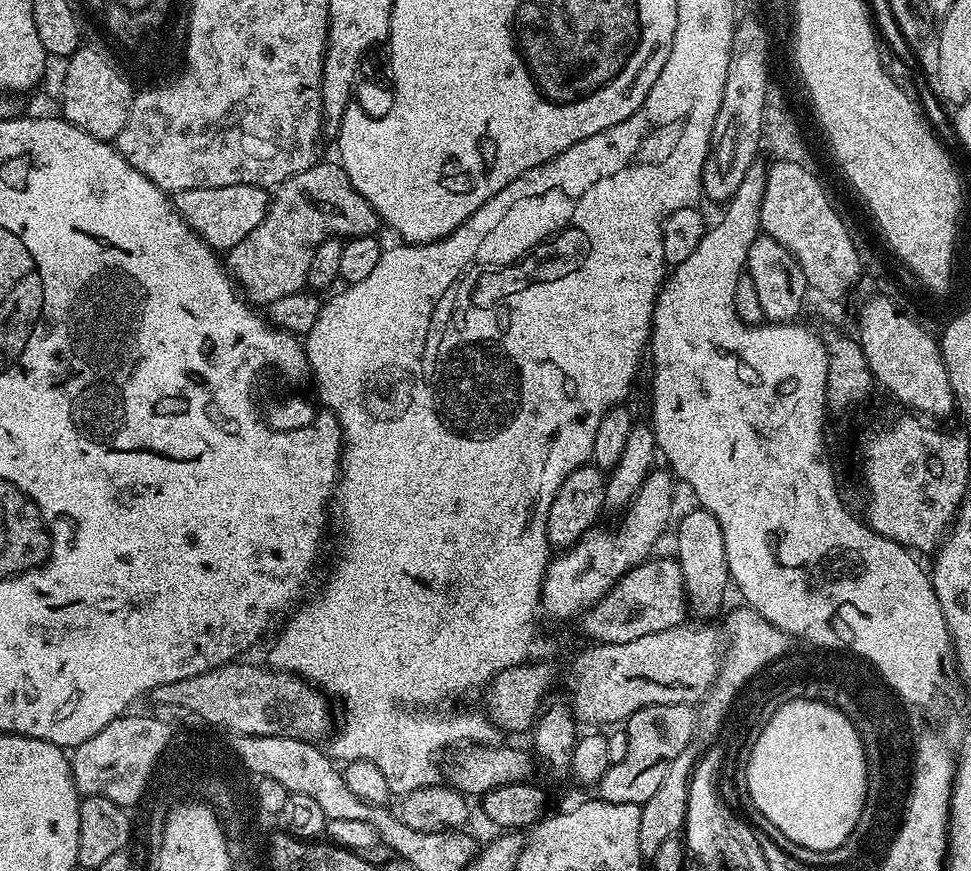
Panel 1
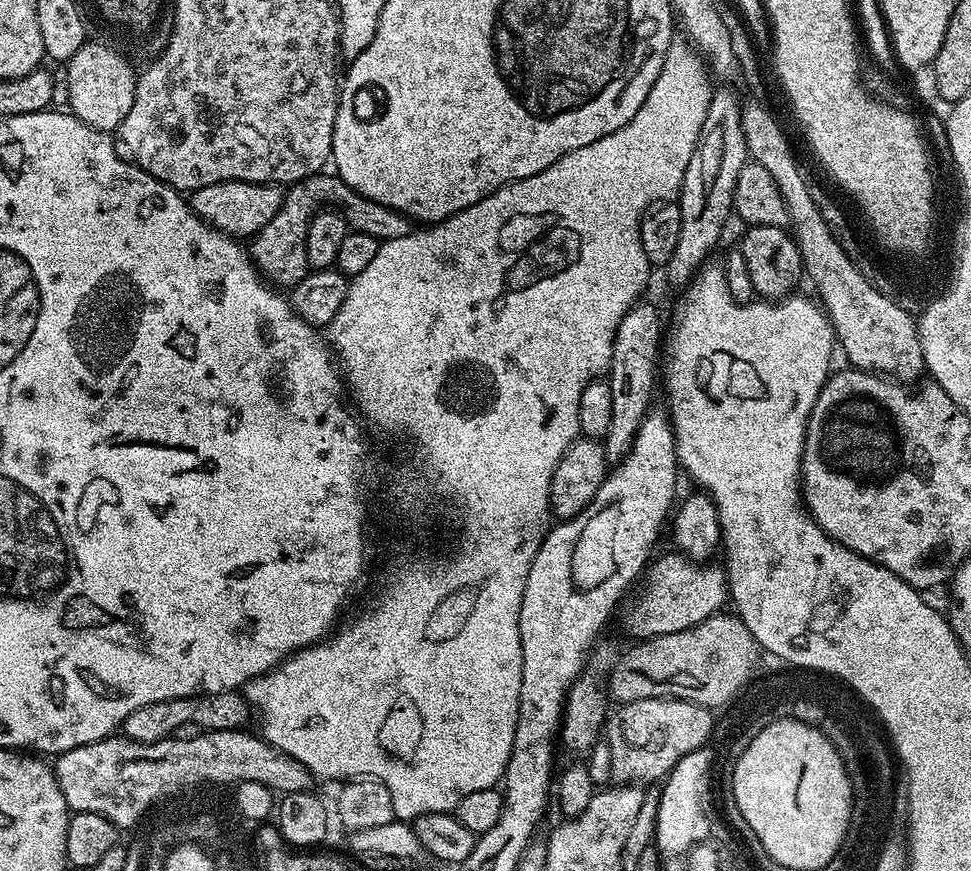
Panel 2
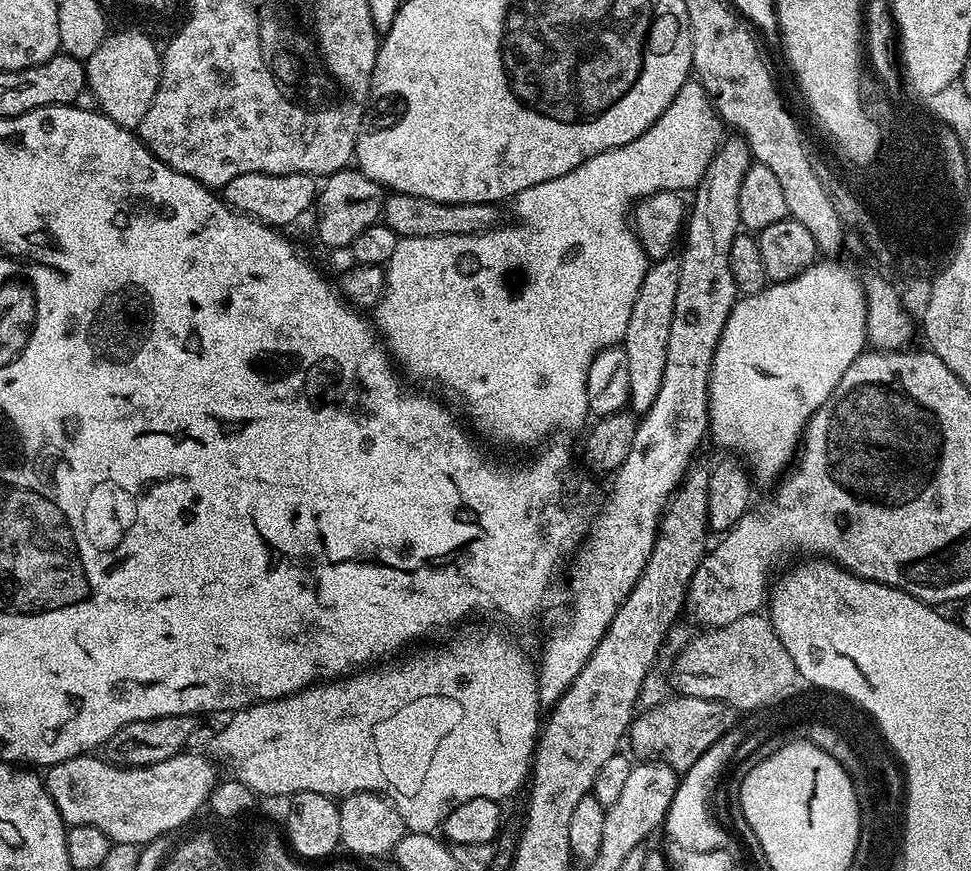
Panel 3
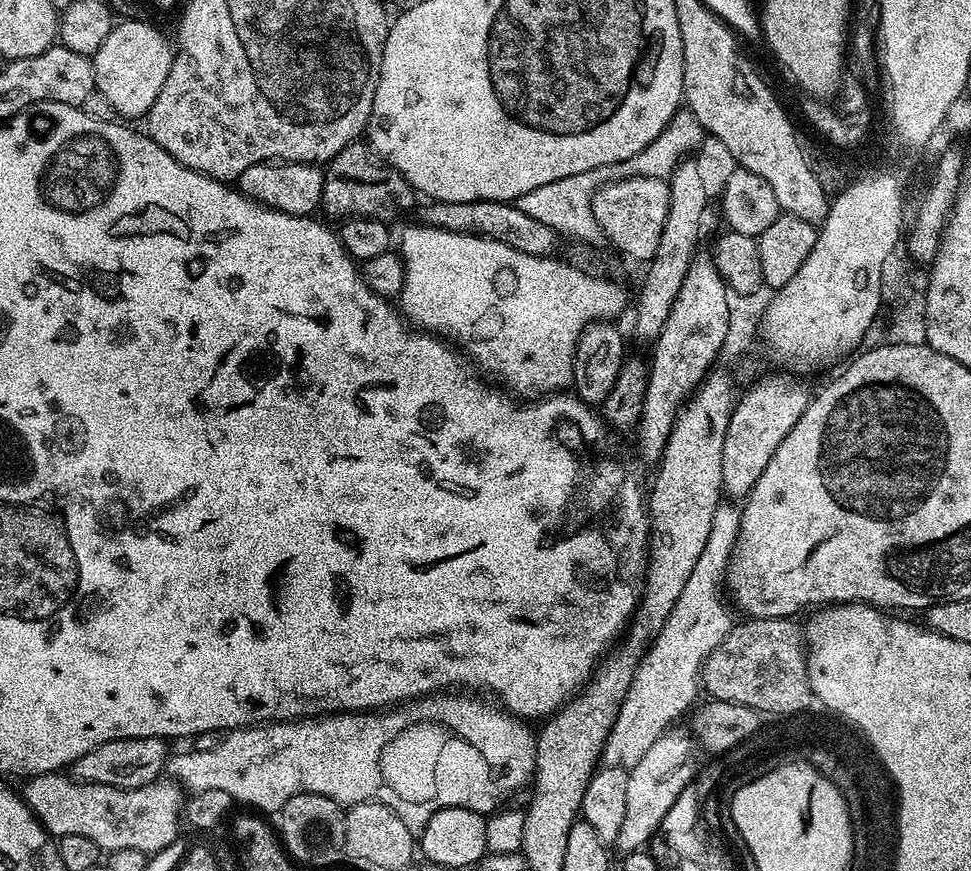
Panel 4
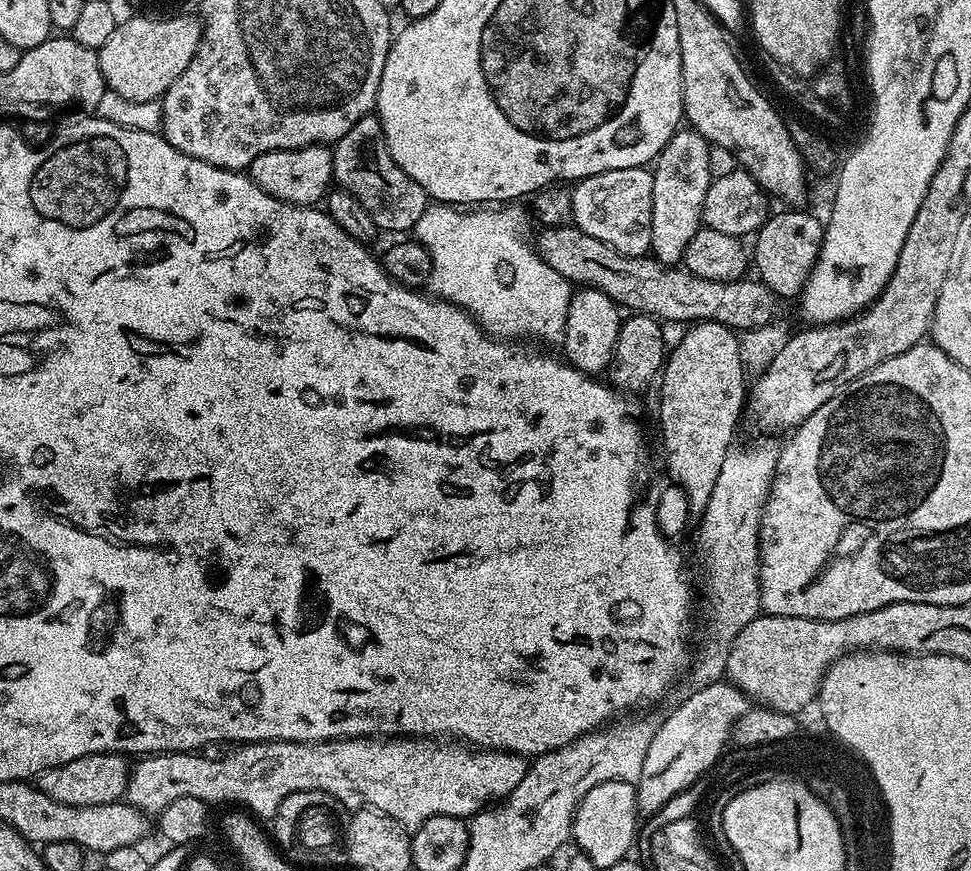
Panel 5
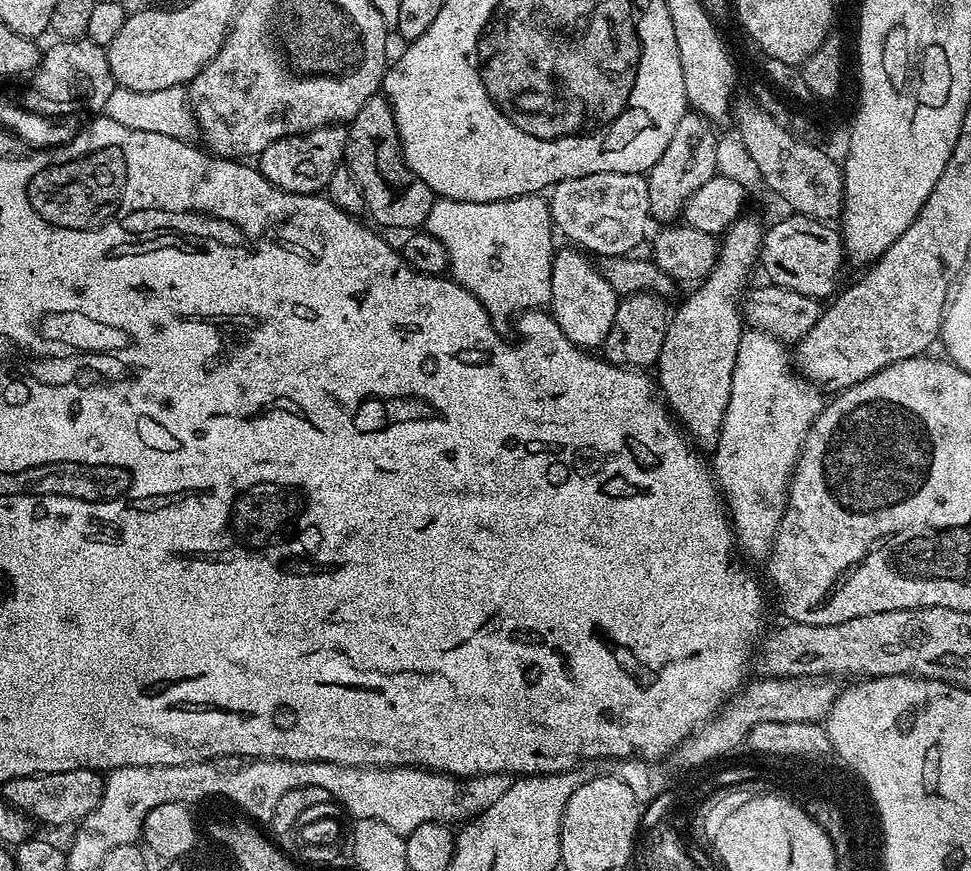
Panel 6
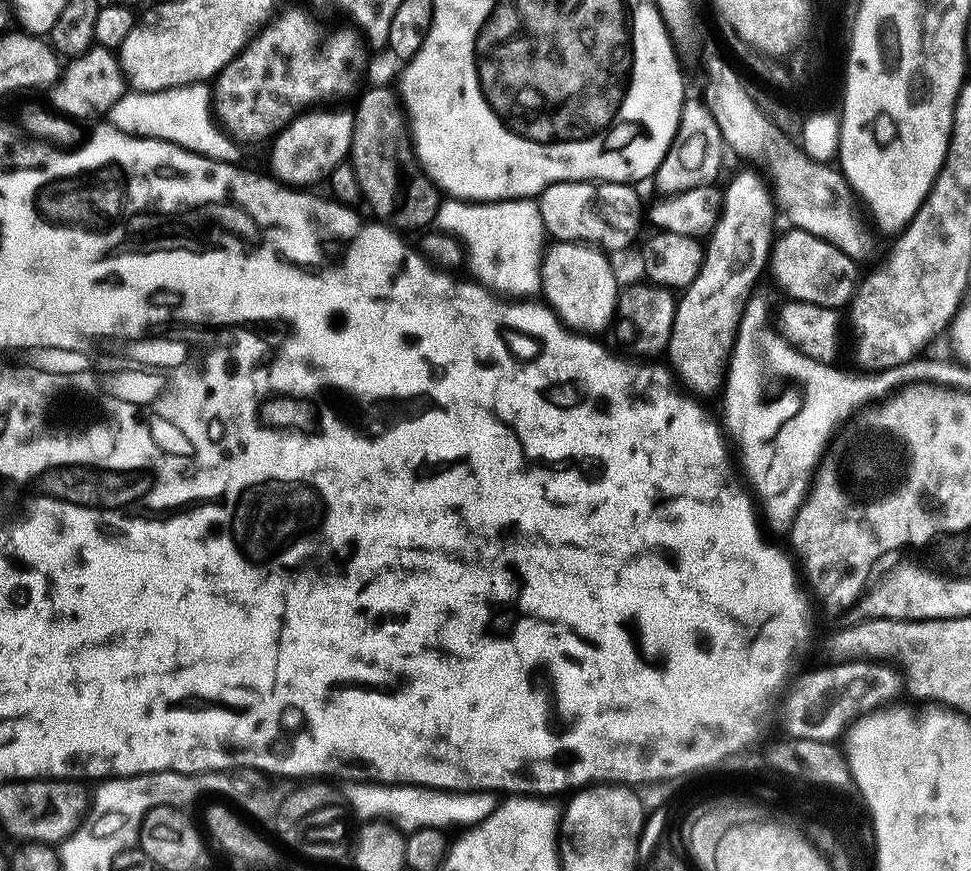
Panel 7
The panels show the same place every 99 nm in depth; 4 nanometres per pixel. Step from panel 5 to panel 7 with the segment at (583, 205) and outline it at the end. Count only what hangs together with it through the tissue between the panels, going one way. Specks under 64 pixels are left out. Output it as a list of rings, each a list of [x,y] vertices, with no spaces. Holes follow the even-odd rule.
[[[563,180],[557,184],[549,184],[538,197],[545,233],[547,233],[547,235],[556,242],[583,242],[585,244],[599,246],[608,254],[613,254],[612,252],[620,252],[628,243],[631,242],[632,239],[635,238],[636,231],[640,228],[640,216],[642,220],[642,208],[640,212],[640,196],[634,189],[635,187],[633,187],[632,184],[609,184],[607,182],[593,182],[590,180]]]

